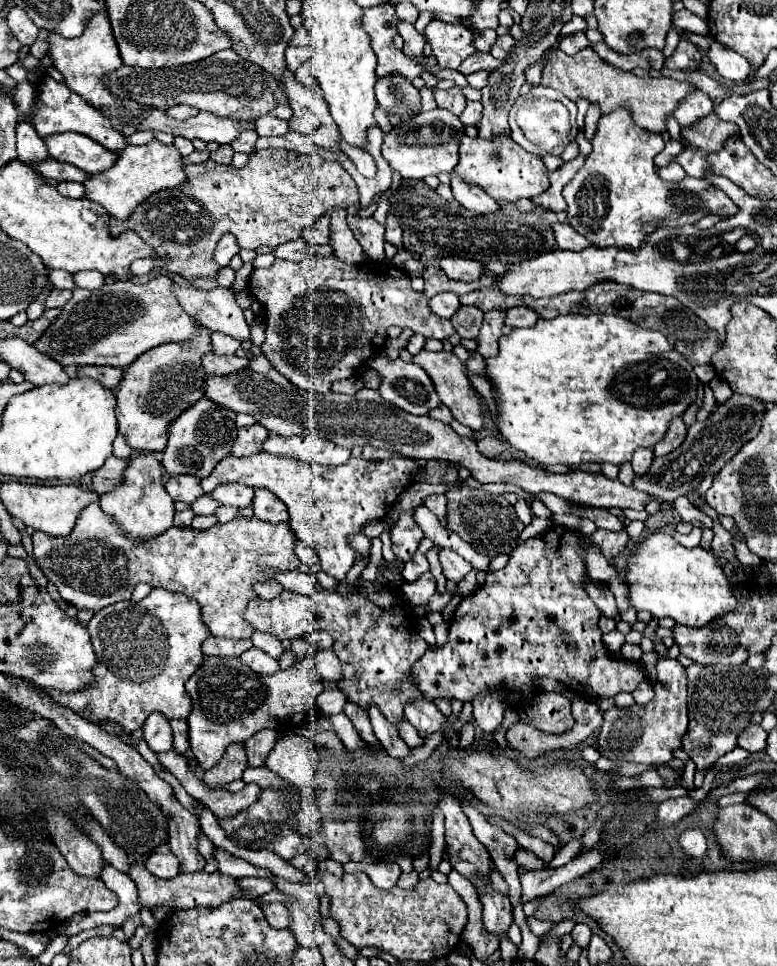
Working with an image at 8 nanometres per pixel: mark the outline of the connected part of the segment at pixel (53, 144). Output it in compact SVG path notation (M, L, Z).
M77 132L51 134L45 136L43 140L51 158L73 164L87 174L95 170L105 170L117 158L117 154L111 154L111 150L103 150L99 142Z

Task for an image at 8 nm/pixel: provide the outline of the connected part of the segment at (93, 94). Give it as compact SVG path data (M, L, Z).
M97 12L89 24L85 26L85 32L77 38L63 38L59 32L49 32L49 50L47 54L51 56L53 60L53 66L63 74L63 80L65 84L75 92L79 94L81 98L85 98L91 106L95 106L97 110L101 110L111 122L113 126L121 132L121 134L127 134L131 136L135 132L135 118L139 118L141 110L145 106L137 104L137 102L131 102L131 100L123 100L123 98L115 98L101 82L99 78L103 74L109 74L111 70L117 70L123 62L119 58L119 50L115 46L115 38L111 34L111 26L109 26L109 18L107 18L107 12Z

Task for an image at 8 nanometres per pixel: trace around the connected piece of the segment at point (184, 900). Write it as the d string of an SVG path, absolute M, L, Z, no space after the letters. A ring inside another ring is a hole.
M131 864L129 870L129 878L137 884L139 890L139 902L145 908L153 908L153 906L169 906L173 910L177 908L195 908L195 906L207 906L207 908L217 908L223 902L235 900L235 898L249 898L253 902L257 902L259 898L255 896L247 896L247 892L241 890L241 886L237 884L235 878L221 874L221 872L193 872L193 874L177 874L171 880L159 880L153 874L149 874L149 870L145 866L139 864Z

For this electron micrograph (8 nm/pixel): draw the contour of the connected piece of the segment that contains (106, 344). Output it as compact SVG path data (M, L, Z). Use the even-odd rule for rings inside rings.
M157 276L145 284L115 282L99 290L77 288L63 312L37 340L37 350L61 366L117 366L127 368L143 352L167 344L187 342L197 334L197 322L183 312L171 292L171 280Z

